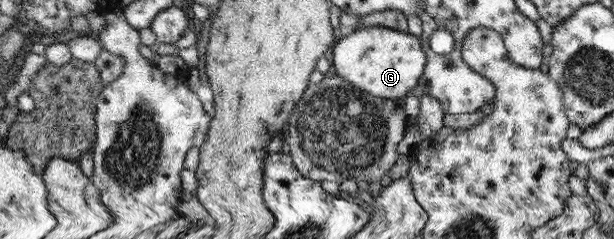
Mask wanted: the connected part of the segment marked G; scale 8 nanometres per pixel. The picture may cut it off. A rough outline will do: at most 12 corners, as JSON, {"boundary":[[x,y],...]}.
{"boundary":[[399,28],[343,32],[337,76],[402,101],[423,75],[421,39]]}

